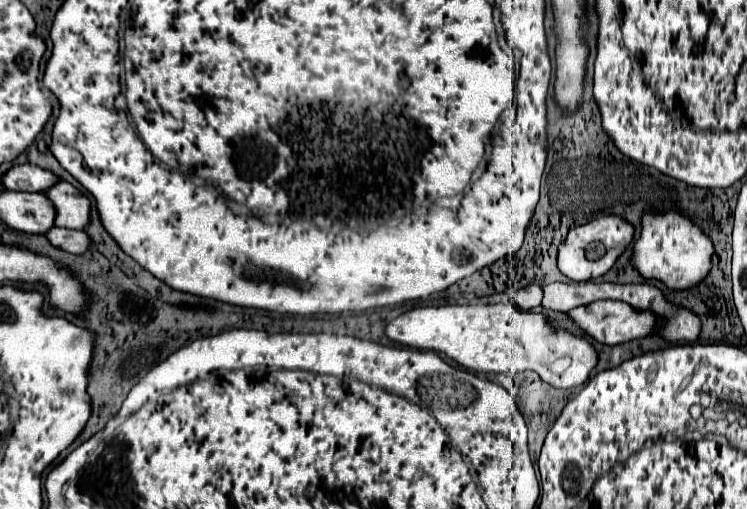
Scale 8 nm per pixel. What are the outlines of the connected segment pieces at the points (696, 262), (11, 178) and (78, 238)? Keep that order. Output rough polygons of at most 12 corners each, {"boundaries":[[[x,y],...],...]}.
{"boundaries":[[[643,215],[633,265],[669,289],[707,277],[713,243],[689,217]],[[37,165],[3,175],[11,191],[47,191],[61,179]],[[47,231],[55,247],[85,253],[93,243],[85,231]]]}

